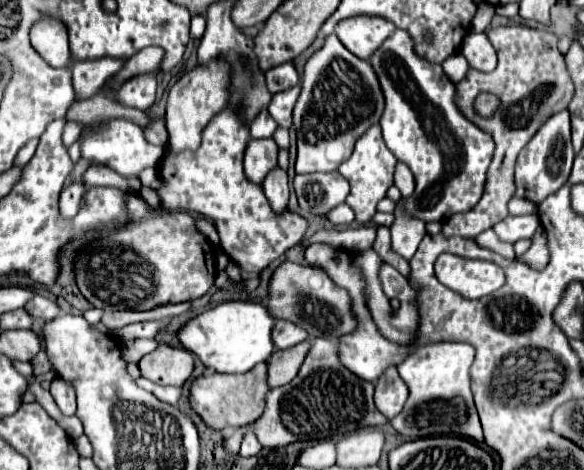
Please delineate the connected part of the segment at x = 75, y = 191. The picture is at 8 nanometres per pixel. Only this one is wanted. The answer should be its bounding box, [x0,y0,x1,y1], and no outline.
[60,182,84,220]

